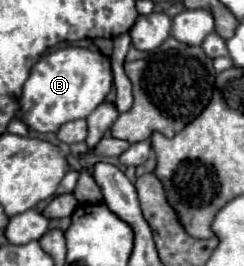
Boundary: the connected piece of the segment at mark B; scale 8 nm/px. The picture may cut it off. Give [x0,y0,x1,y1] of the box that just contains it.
[20,46,112,132]

